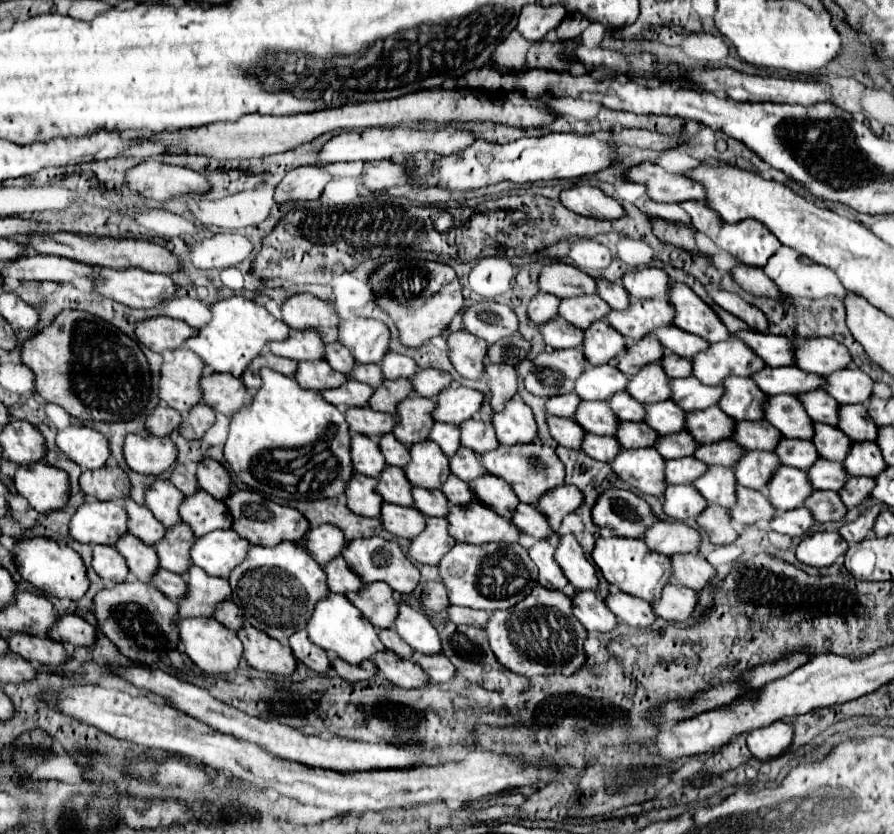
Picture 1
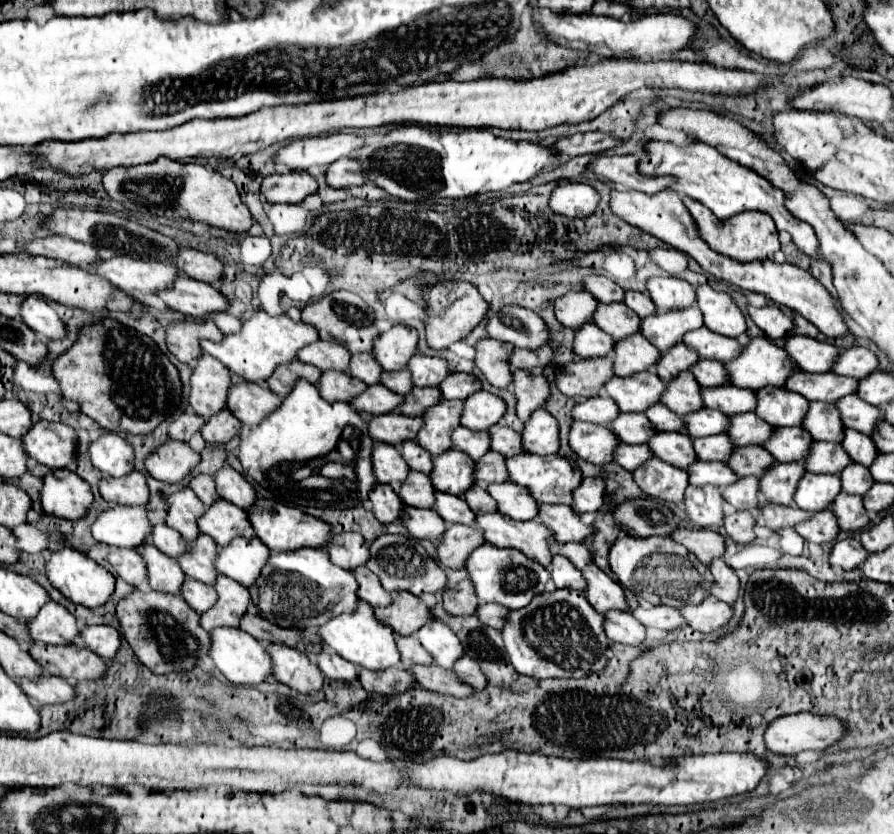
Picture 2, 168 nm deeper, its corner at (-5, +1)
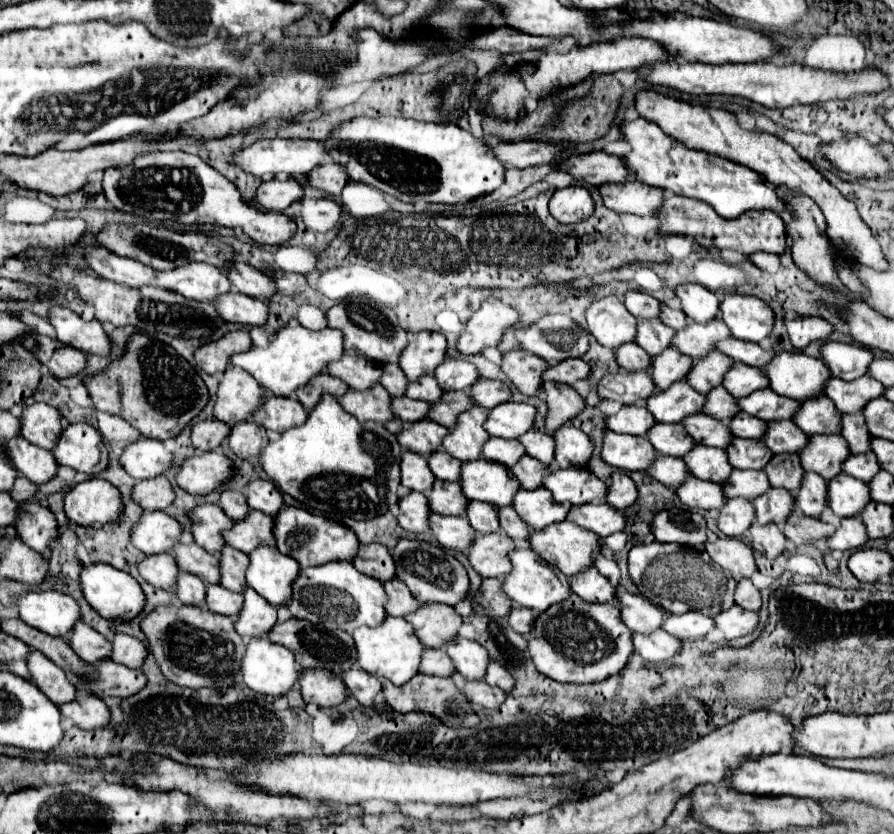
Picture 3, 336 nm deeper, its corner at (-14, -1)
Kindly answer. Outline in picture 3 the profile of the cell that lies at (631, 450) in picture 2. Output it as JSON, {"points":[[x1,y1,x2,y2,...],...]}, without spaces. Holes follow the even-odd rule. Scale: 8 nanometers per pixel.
{"points":[[656,456,654,462,648,466,648,474,652,478,656,478,658,482,662,482,664,486,676,486,680,484,680,480,684,480,688,472,688,468,684,468,684,462,680,458,674,456]]}

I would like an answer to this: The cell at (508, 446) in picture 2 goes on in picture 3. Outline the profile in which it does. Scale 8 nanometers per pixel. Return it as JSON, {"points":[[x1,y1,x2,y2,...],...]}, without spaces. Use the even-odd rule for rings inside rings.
{"points":[[530,430,518,438,518,442,524,446,526,454,536,458,542,464,552,464,552,436,546,432]]}

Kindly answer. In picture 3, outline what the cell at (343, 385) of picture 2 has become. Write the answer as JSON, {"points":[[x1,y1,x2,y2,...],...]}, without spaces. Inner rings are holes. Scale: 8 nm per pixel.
{"points":[[374,384,368,390,348,388,348,392,338,398,338,404,360,422,386,422,394,418,390,410,390,394,380,384]]}

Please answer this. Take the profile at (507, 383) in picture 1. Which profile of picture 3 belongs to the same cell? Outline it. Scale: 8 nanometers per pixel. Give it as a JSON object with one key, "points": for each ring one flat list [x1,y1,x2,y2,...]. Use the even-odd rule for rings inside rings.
{"points":[[544,382,542,392,546,396,548,404,548,414,544,418,544,426,550,432,554,432,560,424,568,422,580,408,584,408,582,396,568,384,558,384,558,382]]}

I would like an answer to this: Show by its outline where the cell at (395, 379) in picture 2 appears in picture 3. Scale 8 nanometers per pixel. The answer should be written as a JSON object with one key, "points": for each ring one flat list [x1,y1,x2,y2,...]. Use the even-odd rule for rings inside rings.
{"points":[[420,376,418,380,408,382,408,386,406,386,406,396,424,400,430,404,432,404,432,400,440,400,440,392,444,392,444,390,436,384,436,380,432,376]]}

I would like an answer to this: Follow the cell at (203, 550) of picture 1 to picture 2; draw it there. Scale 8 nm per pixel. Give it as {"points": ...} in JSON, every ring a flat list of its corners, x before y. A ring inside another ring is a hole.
{"points":[[235,538,229,546,219,548,217,554,219,556,215,560,215,566,219,574,225,574,249,588,251,582,255,582,255,578,259,576,259,570,267,564,271,550,263,546,259,538]]}

